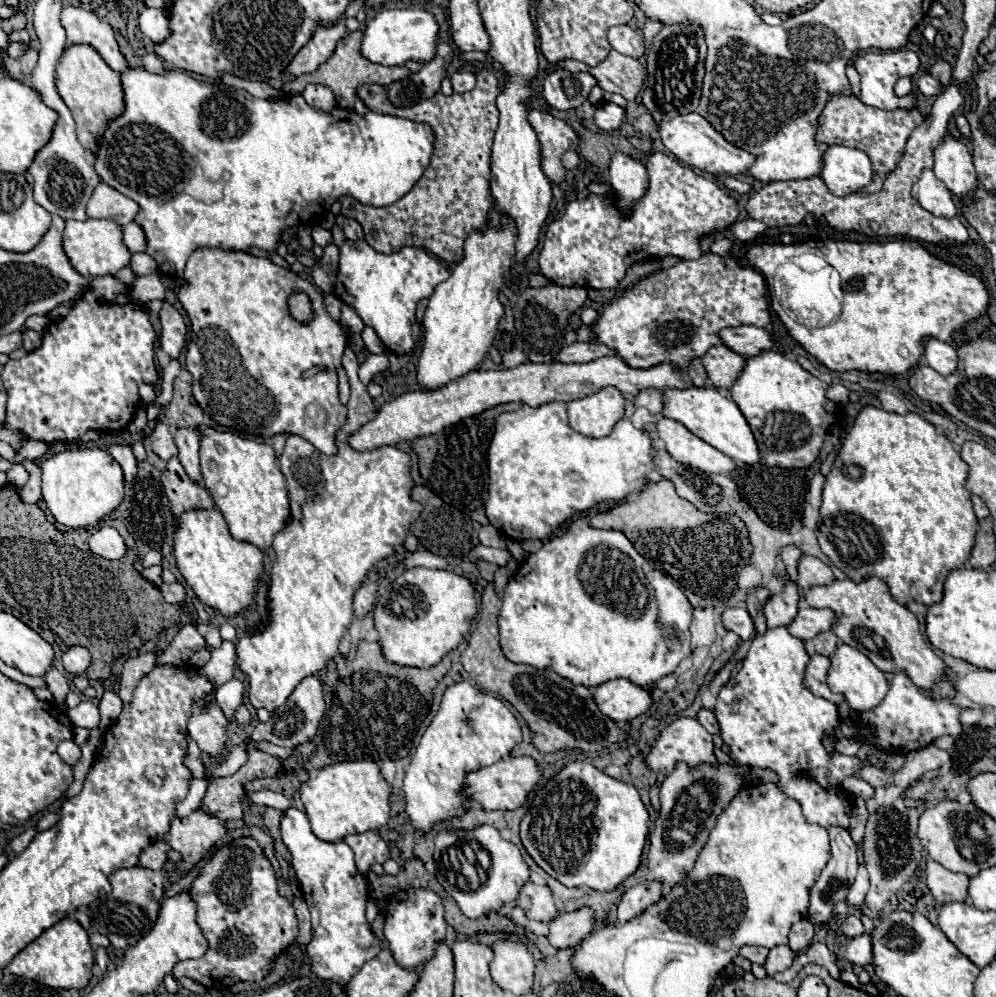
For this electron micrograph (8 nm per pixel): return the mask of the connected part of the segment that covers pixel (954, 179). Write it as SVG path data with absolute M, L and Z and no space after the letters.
M950 134L934 152L934 174L960 202L974 200L972 194L978 190L978 178L972 156L968 148Z

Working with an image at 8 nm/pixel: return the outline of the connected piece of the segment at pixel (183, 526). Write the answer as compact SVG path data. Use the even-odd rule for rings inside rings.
M218 508L186 512L178 520L174 534L174 556L188 586L206 606L218 610L226 618L232 618L252 606L264 574L262 552L248 542L234 540Z

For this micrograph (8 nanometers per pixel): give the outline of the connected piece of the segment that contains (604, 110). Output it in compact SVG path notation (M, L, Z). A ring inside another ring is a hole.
M606 102L602 106L596 106L594 124L604 132L618 130L624 124L624 120L626 120L626 110L616 106L614 102Z

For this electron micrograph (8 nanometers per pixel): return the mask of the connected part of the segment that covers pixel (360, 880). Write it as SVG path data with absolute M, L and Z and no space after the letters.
M288 808L280 822L280 830L284 844L292 854L290 862L296 870L296 878L300 880L304 900L308 902L312 914L312 942L308 944L312 970L324 980L350 980L364 962L372 960L384 946L374 936L364 916L368 902L368 880L362 872L358 872L354 852L348 844L342 840L324 842L314 836L304 810Z

